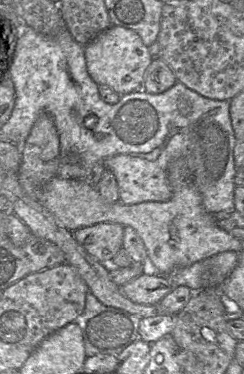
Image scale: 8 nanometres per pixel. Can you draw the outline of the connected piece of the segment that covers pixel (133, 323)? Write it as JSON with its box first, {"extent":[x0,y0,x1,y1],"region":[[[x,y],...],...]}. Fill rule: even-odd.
{"extent":[75,291,142,357],"region":[[[89,291],[85,296],[83,312],[75,319],[80,327],[86,357],[95,355],[112,355],[117,357],[126,347],[139,339],[139,324],[142,318],[123,310],[105,306]]]}

